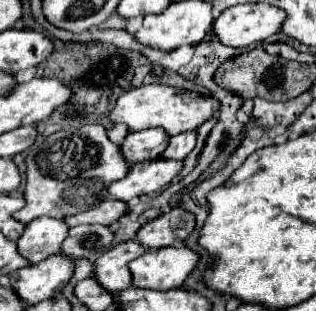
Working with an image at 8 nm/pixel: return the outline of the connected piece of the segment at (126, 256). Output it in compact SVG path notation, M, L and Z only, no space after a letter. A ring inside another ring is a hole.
M138 241L118 243L110 247L102 257L94 261L94 277L96 281L110 293L118 293L126 287L130 287L130 259L136 259L146 251L138 245Z

